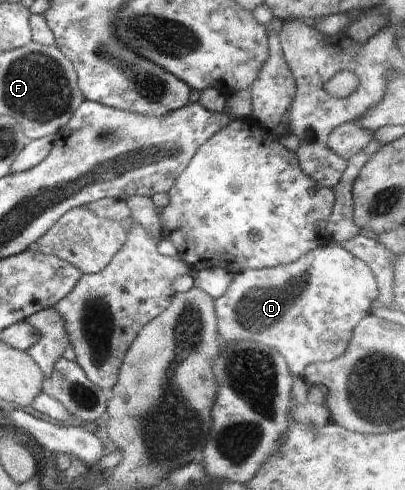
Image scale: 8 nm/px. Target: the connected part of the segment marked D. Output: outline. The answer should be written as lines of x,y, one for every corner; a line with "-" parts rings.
328,242
292,263
235,274
224,295
215,300
217,328
224,343
256,339
278,349
290,373
300,375
310,363
330,361
346,352
353,329
370,313
369,305
376,297
379,287
372,270
346,248

